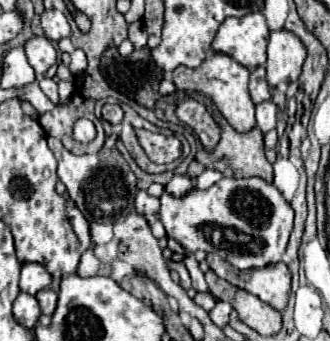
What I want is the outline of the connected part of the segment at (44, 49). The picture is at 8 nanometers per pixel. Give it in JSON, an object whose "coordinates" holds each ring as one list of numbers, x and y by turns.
{"coordinates":[[44,35,40,37,32,37,24,43,24,51,26,51,26,57,28,57,28,63,32,65,32,69,36,71,36,75,44,75,58,59,58,53,52,45,52,41]]}

